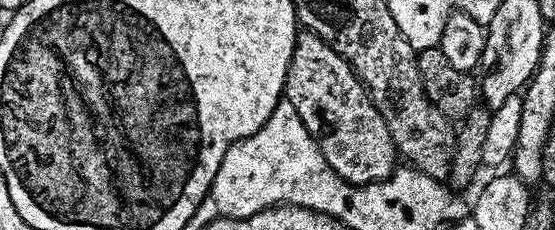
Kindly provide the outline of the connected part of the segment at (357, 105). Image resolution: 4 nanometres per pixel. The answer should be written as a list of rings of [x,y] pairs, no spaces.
[[[303,30],[296,35],[285,98],[301,114],[301,122],[305,122],[305,130],[317,142],[325,162],[350,184],[381,182],[395,171],[397,153],[385,118],[377,114],[377,106],[373,106],[350,62],[317,34]]]

